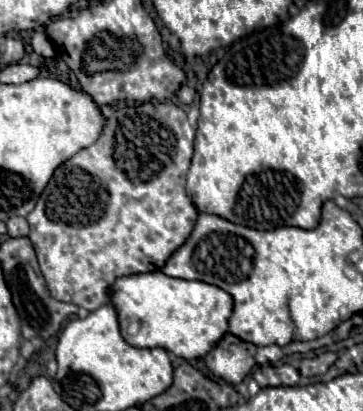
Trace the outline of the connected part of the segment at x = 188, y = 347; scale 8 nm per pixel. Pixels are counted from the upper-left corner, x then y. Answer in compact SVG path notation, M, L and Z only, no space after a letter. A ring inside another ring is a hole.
M160 270L132 274L114 282L112 304L118 312L124 340L136 348L164 348L184 360L204 358L226 334L232 298L218 286L170 278ZM134 318L138 320L135 324Z

